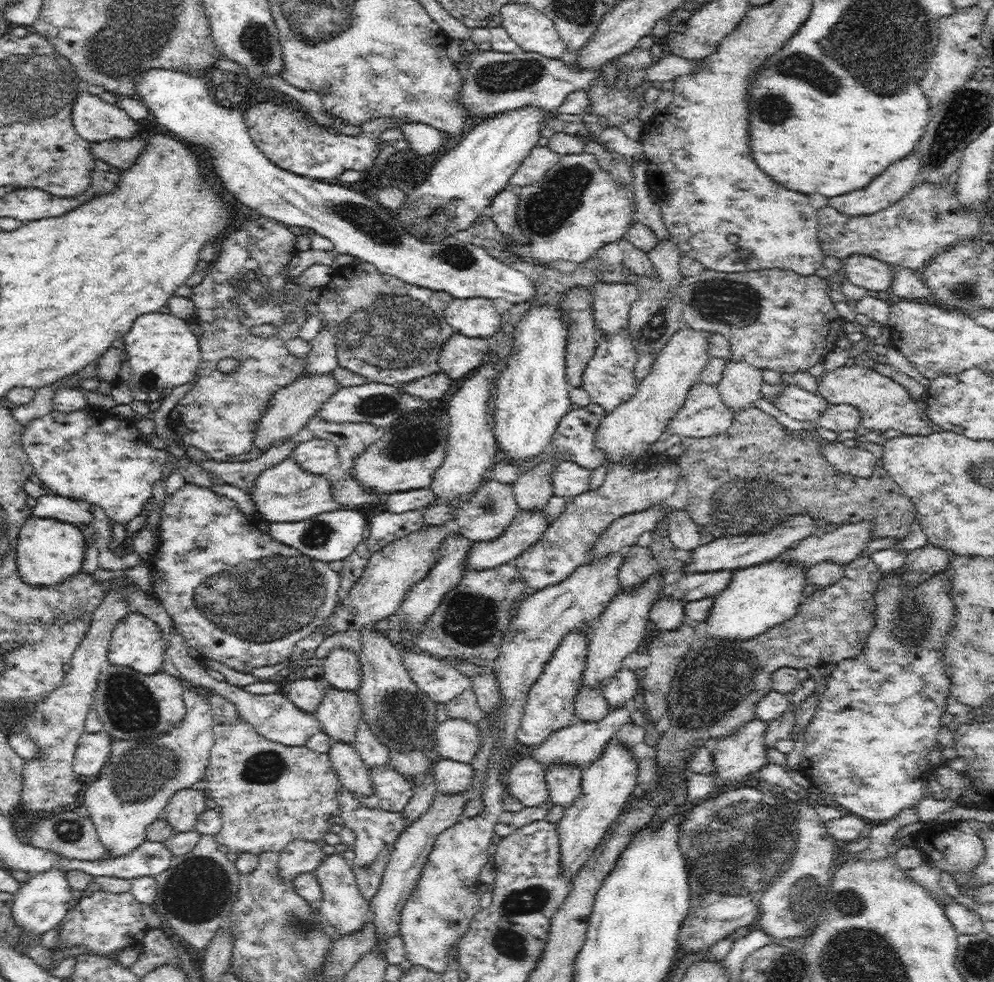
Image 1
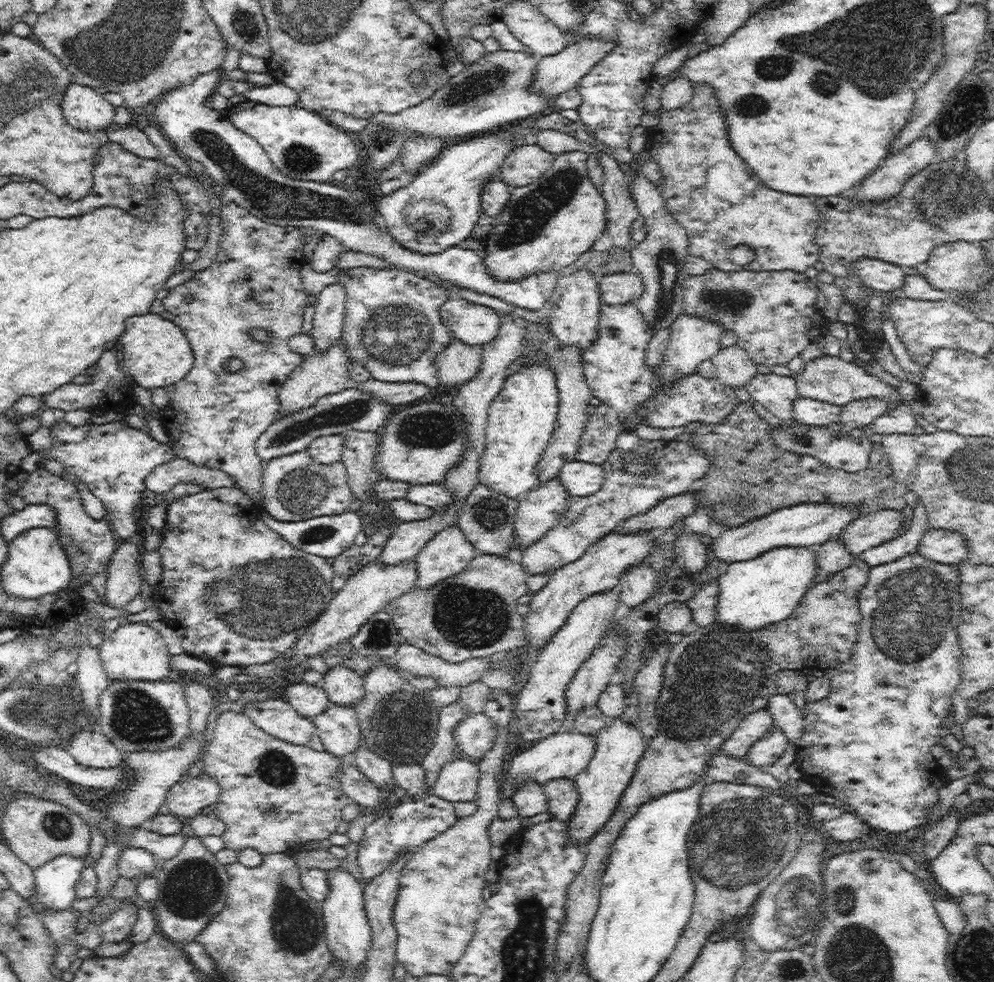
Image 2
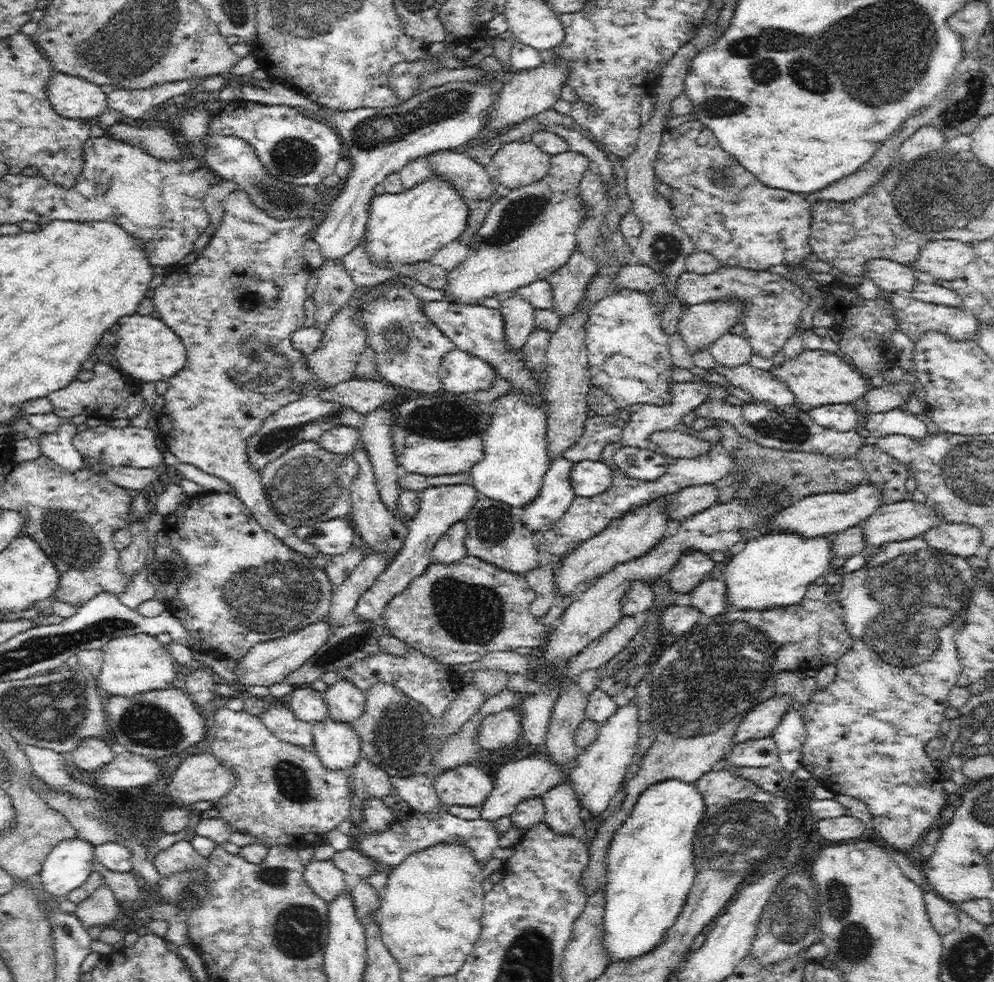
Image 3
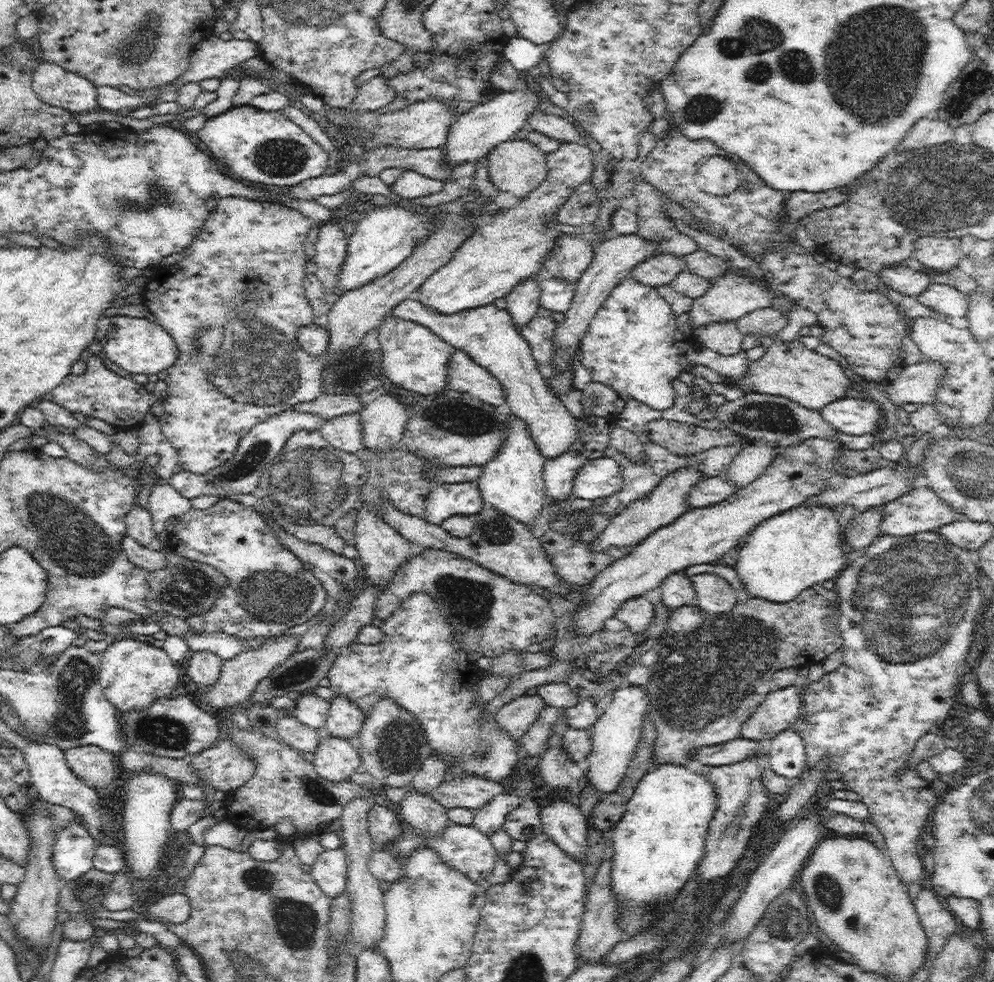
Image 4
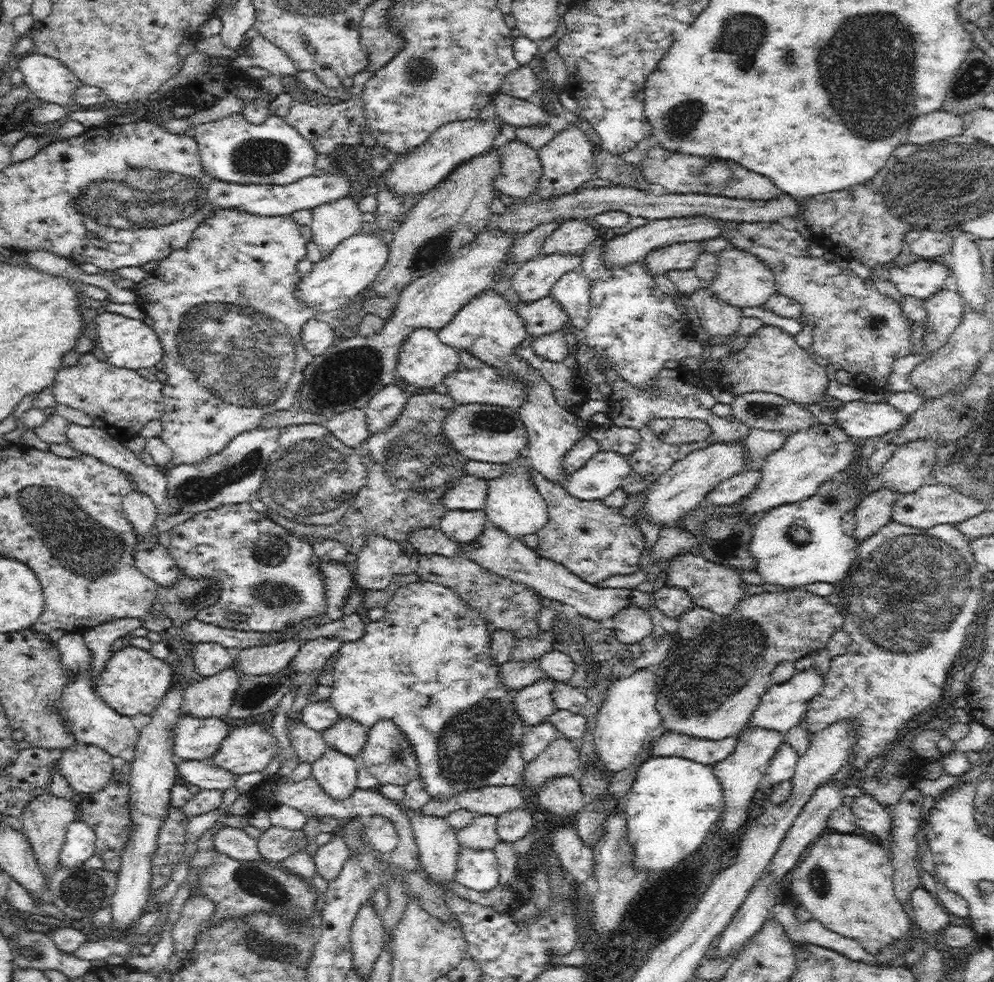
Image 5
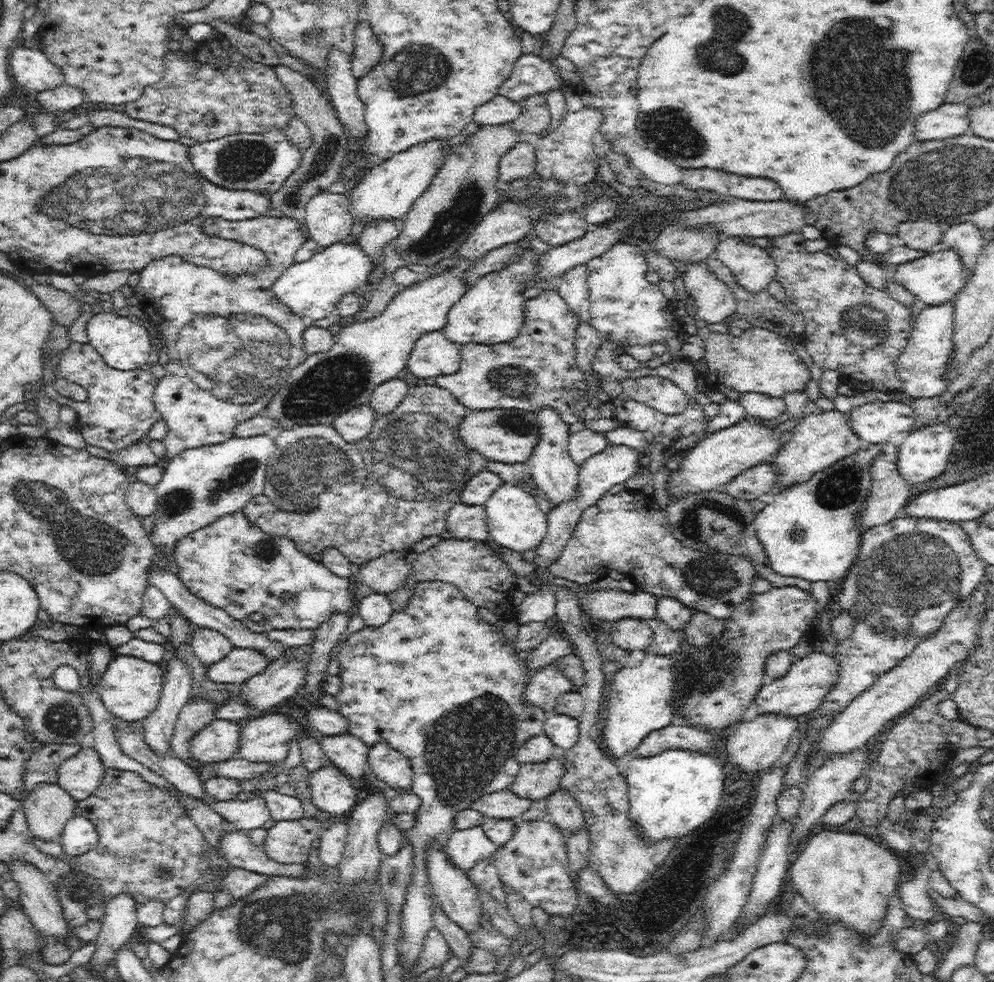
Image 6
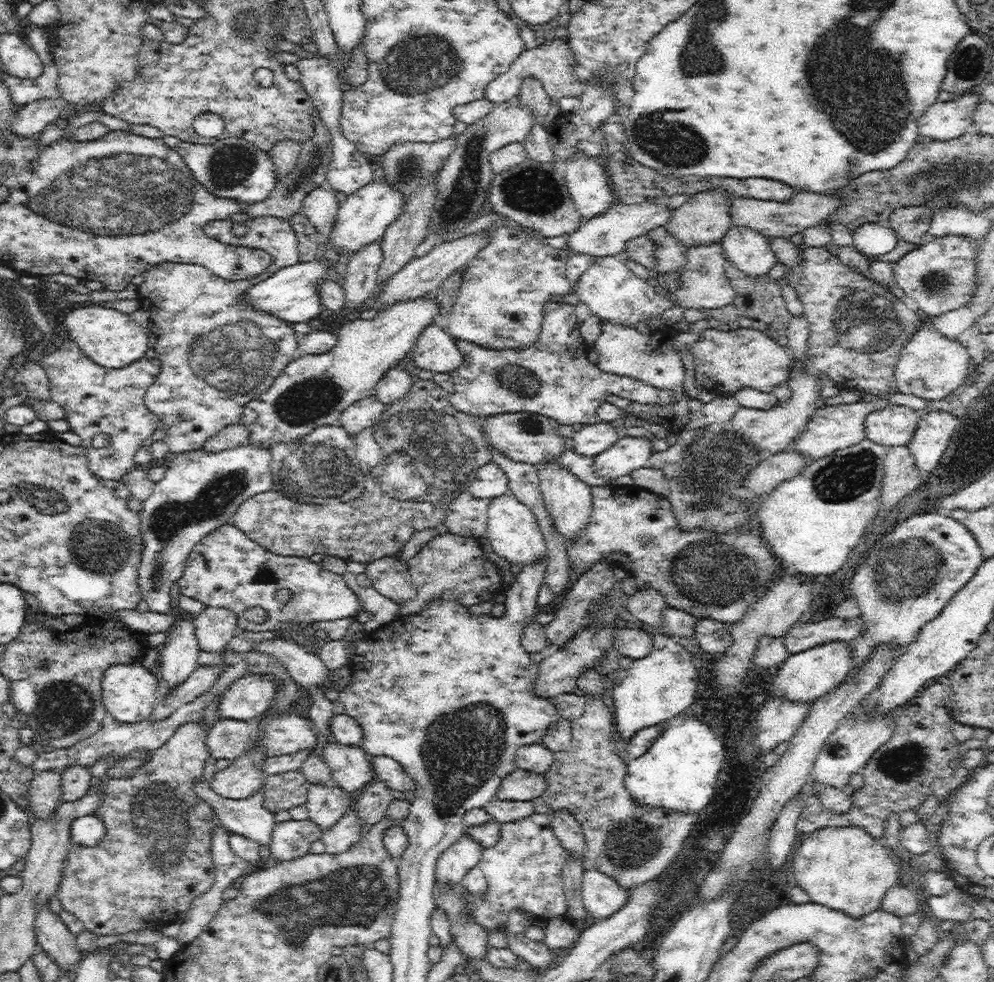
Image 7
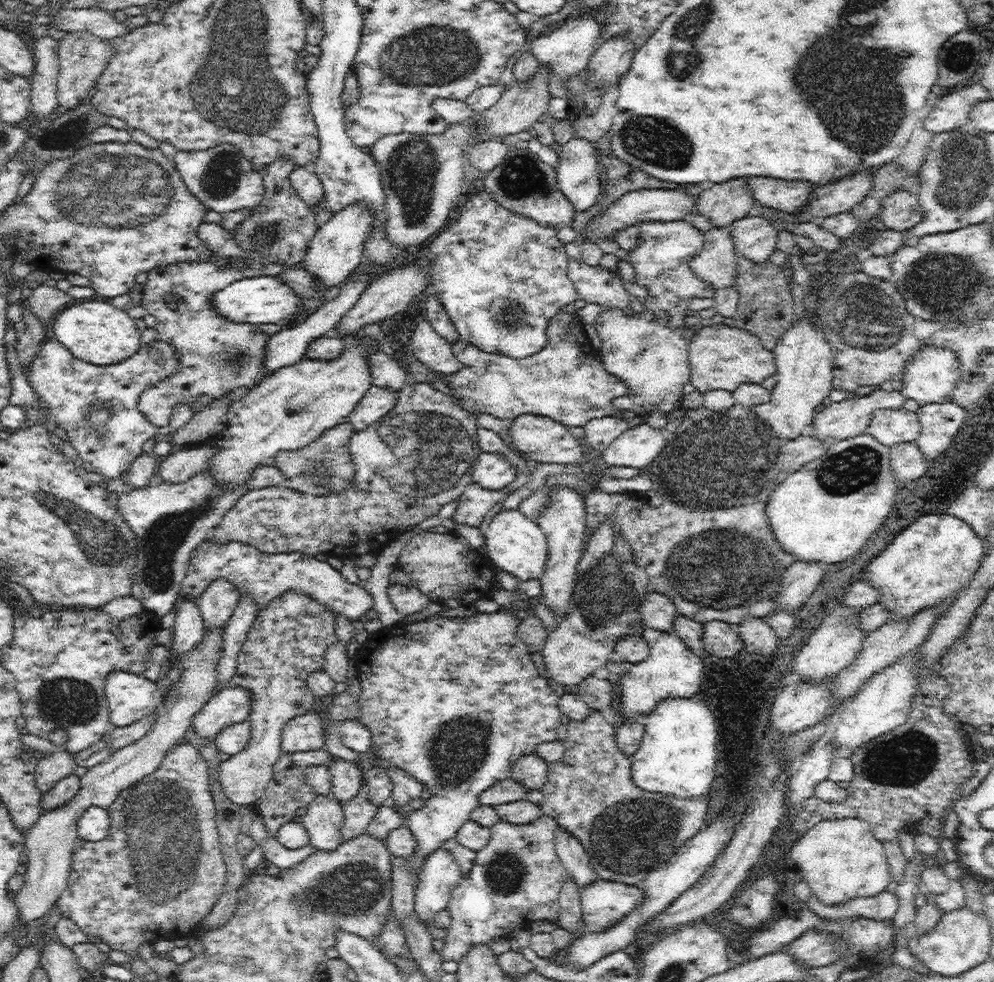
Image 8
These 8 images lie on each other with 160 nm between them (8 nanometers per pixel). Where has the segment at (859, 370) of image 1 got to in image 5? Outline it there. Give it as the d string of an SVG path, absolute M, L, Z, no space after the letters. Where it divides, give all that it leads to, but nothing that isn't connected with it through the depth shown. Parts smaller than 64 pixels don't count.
M772 325L760 327L747 337L747 345L741 351L731 351L720 362L718 374L713 377L715 387L734 396L746 392L772 392L796 404L817 404L824 400L830 382L825 368L798 346L794 335Z

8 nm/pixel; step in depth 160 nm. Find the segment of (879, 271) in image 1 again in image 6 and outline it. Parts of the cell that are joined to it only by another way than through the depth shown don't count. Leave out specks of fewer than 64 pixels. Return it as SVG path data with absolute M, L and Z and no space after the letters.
M950 248L944 252L928 252L923 258L898 265L894 276L894 282L906 288L927 306L940 306L944 302L952 301L966 281L962 257Z

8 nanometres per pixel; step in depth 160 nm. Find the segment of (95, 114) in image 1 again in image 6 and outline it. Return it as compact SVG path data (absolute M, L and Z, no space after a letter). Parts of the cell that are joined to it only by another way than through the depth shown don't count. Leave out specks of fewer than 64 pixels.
M14 44L9 55L9 65L20 86L24 86L29 93L50 90L64 83L60 68L32 44Z

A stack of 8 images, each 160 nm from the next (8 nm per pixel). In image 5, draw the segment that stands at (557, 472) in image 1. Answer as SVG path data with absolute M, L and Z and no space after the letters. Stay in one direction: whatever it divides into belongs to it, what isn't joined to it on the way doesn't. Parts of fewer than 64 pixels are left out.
M598 451L582 468L568 475L564 485L570 495L583 500L598 500L623 485L631 466L619 452Z

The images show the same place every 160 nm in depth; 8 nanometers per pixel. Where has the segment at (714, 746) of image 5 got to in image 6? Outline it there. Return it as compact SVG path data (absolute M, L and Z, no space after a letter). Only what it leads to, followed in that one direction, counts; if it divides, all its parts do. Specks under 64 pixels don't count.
M664 726L649 733L635 751L635 756L651 758L666 750L690 750L708 753L712 750L714 736L690 726Z

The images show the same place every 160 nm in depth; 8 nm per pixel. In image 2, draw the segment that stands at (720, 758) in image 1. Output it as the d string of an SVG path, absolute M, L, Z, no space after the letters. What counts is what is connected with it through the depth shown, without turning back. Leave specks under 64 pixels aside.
M768 709L757 710L742 720L738 729L721 745L721 751L728 757L746 760L749 748L773 728L772 714Z

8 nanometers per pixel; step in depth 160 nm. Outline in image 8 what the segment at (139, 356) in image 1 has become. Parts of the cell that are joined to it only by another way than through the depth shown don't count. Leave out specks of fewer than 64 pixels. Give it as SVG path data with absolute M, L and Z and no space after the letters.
M92 298L68 305L50 326L51 337L58 339L76 358L96 365L114 364L134 356L140 350L140 334L136 321L125 308L114 308L107 299Z

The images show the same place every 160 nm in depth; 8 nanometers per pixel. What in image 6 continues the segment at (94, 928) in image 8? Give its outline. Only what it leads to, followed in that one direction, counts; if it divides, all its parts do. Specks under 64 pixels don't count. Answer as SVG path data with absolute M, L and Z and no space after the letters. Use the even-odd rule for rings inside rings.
M190 699L180 711L172 738L172 755L181 758L191 766L197 766L194 757L190 755L190 742L192 738L211 724L215 718L214 705L206 699ZM108 768L104 772L100 787L89 798L77 802L75 814L91 820L99 836L98 844L93 850L84 855L65 856L72 867L71 872L90 874L98 879L102 888L102 896L98 898L98 902L86 908L88 920L102 922L105 904L123 892L130 893L134 897L137 910L141 904L149 900L155 899L167 903L186 888L190 890L192 884L193 886L204 884L204 873L208 869L213 869L208 865L210 845L206 842L203 832L184 810L180 796L184 794L180 794L178 790L166 791L146 783L141 774Z

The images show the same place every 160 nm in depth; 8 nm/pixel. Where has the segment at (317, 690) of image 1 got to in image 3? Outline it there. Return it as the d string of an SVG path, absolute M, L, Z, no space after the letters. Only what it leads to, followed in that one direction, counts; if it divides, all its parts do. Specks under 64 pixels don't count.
M310 686L297 687L290 692L290 702L287 707L304 722L316 724L330 718L323 694Z

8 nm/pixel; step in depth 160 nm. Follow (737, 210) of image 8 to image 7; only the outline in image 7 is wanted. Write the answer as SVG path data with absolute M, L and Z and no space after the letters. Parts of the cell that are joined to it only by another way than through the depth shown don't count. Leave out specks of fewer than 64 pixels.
M720 189L697 192L694 196L688 197L680 207L673 210L670 220L664 227L684 247L690 248L710 245L711 243L721 243L732 223L730 214L732 199L733 195L731 193Z

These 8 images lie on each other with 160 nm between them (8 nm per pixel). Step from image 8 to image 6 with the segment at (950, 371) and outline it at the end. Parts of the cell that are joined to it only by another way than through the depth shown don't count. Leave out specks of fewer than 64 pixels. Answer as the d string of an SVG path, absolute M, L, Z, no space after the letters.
M948 301L940 306L926 306L914 317L906 348L896 360L896 373L902 384L901 391L913 399L930 399L940 396L947 390L948 382L952 380L945 376L945 372L954 348L953 311L953 301Z

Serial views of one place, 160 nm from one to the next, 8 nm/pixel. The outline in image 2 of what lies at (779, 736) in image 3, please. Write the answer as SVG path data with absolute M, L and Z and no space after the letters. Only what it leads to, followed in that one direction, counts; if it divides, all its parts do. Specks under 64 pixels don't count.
M776 692L769 698L767 709L772 714L773 727L782 730L790 745L797 747L805 722L789 695Z

